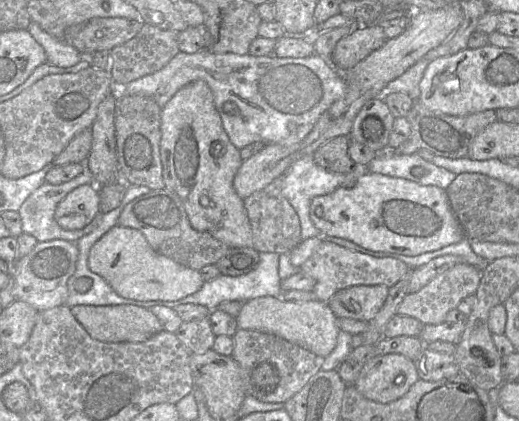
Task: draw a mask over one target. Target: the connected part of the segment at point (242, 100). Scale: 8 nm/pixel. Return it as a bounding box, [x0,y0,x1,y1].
[118,49,346,150]

